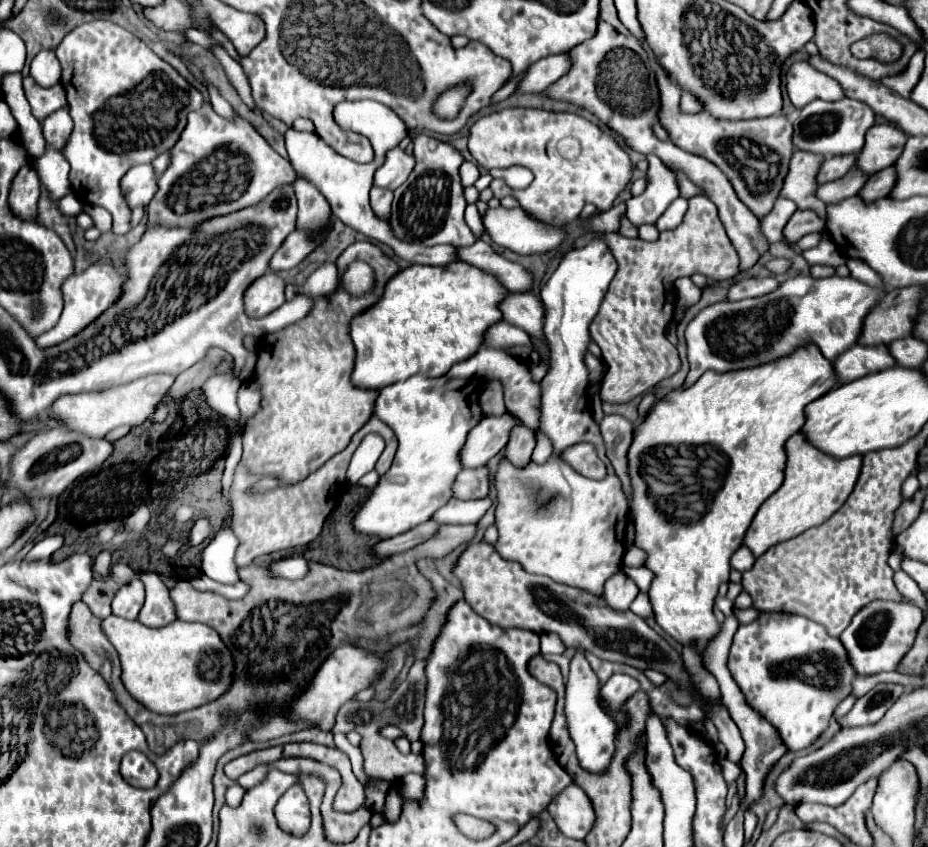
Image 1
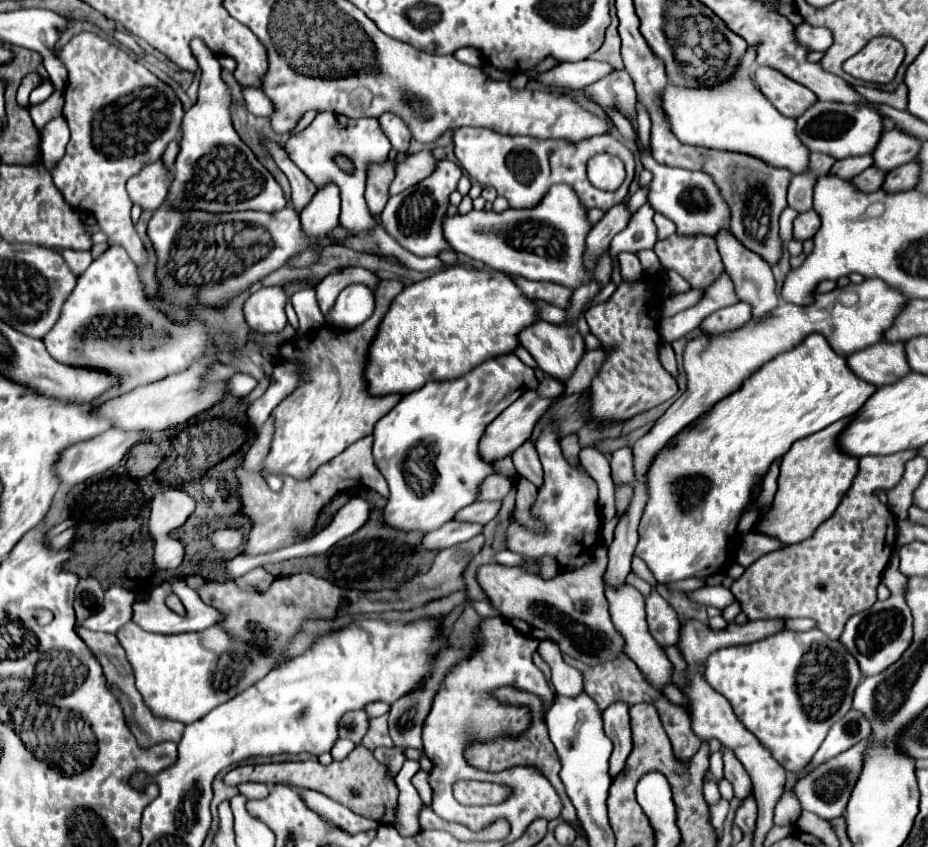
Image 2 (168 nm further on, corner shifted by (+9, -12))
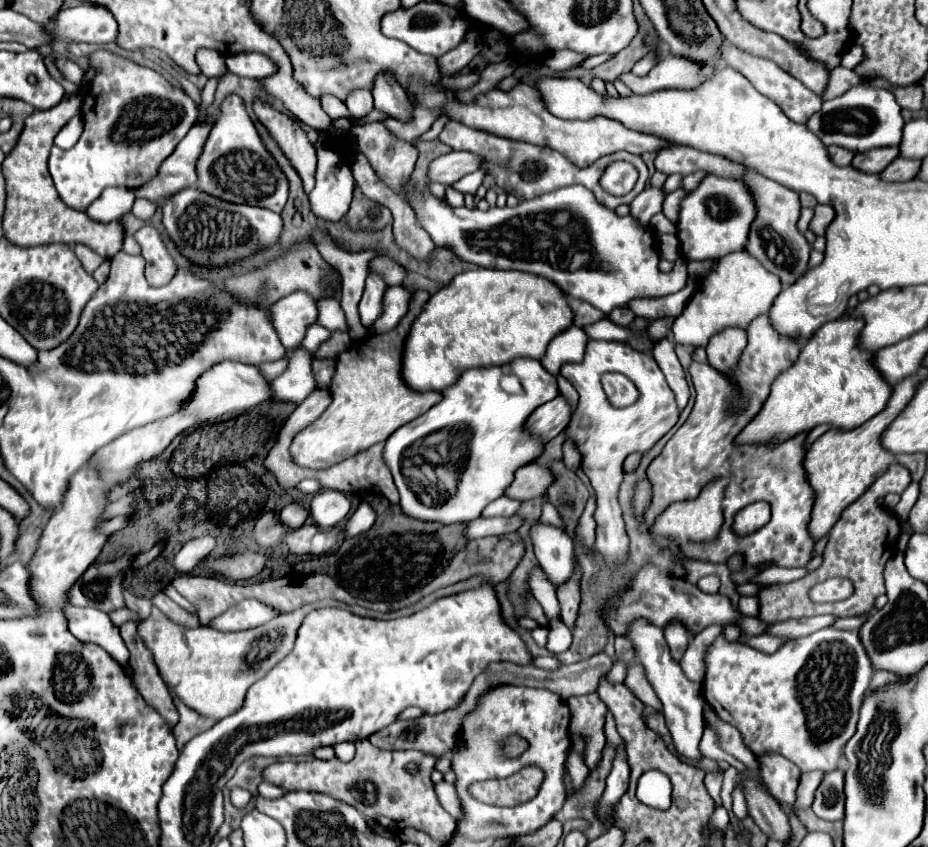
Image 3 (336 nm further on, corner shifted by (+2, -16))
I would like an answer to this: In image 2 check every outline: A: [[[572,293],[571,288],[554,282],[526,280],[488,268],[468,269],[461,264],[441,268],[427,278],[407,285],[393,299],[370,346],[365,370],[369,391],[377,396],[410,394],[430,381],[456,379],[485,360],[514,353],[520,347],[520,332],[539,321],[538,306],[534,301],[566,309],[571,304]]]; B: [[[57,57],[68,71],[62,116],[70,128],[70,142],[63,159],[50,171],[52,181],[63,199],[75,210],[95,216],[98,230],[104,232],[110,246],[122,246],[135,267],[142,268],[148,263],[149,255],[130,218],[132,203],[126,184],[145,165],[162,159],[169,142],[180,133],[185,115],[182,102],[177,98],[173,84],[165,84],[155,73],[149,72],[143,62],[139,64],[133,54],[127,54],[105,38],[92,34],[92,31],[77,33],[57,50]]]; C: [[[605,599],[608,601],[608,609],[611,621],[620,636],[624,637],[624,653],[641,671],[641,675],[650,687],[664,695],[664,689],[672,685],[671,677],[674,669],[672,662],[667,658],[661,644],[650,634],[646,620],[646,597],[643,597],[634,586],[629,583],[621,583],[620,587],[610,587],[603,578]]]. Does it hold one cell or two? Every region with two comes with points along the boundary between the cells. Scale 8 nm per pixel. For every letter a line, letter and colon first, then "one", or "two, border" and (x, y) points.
A: two, border (512, 275), (514, 283), (533, 301)
B: one
C: one

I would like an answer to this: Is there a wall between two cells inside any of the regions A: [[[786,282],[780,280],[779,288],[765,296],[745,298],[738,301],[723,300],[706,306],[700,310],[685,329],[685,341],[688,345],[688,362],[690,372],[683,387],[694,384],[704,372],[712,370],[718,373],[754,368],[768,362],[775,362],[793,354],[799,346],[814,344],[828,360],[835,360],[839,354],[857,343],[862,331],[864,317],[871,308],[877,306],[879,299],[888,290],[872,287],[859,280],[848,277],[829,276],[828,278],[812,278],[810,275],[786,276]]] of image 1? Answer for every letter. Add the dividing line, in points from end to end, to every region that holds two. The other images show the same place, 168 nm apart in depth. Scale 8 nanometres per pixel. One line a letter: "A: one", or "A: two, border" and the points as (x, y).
A: one

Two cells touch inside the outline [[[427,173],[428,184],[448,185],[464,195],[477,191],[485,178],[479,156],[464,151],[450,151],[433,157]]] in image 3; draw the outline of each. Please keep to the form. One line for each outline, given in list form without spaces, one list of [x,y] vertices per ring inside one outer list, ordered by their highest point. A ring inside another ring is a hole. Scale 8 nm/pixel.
[[[450,151],[429,161],[428,184],[432,182],[451,186],[465,174],[478,169],[481,169],[479,156],[471,155],[471,152]]]
[[[478,169],[476,172],[471,172],[471,174],[465,174],[463,178],[452,184],[451,188],[454,188],[457,192],[462,192],[464,195],[466,193],[474,193],[482,185],[484,176],[484,171]]]

